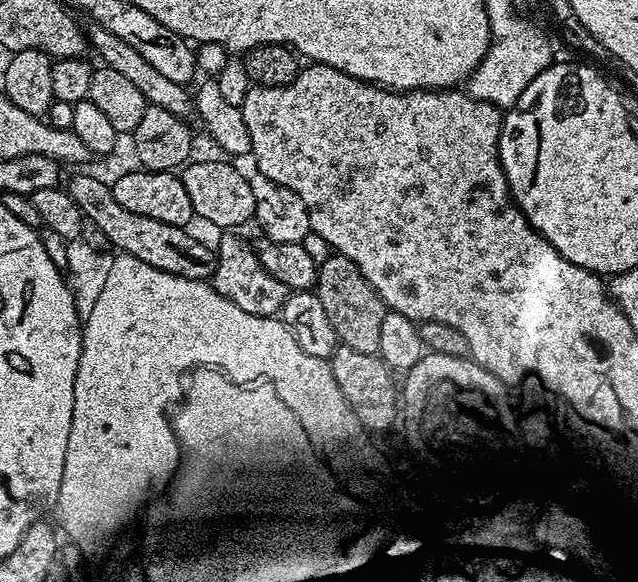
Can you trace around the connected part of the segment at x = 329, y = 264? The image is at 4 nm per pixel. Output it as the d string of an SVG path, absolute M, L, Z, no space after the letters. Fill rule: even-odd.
M339 254L328 255L332 256L326 257L325 260L321 259L316 269L314 291L318 302L322 302L327 316L330 317L330 326L334 326L337 341L354 346L355 349L363 352L375 353L378 349L378 329L386 311L384 299L374 290L374 286L370 286L370 282L366 282L362 270L358 270L358 266L354 262L350 262L350 258Z

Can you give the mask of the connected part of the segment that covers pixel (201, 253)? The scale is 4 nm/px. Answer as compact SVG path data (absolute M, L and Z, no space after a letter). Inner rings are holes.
M72 176L68 184L66 180L66 191L79 206L83 219L98 225L98 230L106 234L108 244L120 248L116 250L123 255L133 256L158 270L186 278L202 280L211 273L213 249L207 248L198 237L191 236L187 227L170 226L170 222L157 222L155 218L146 218L146 214L134 214L126 210L126 206L118 206L111 187L96 176Z

